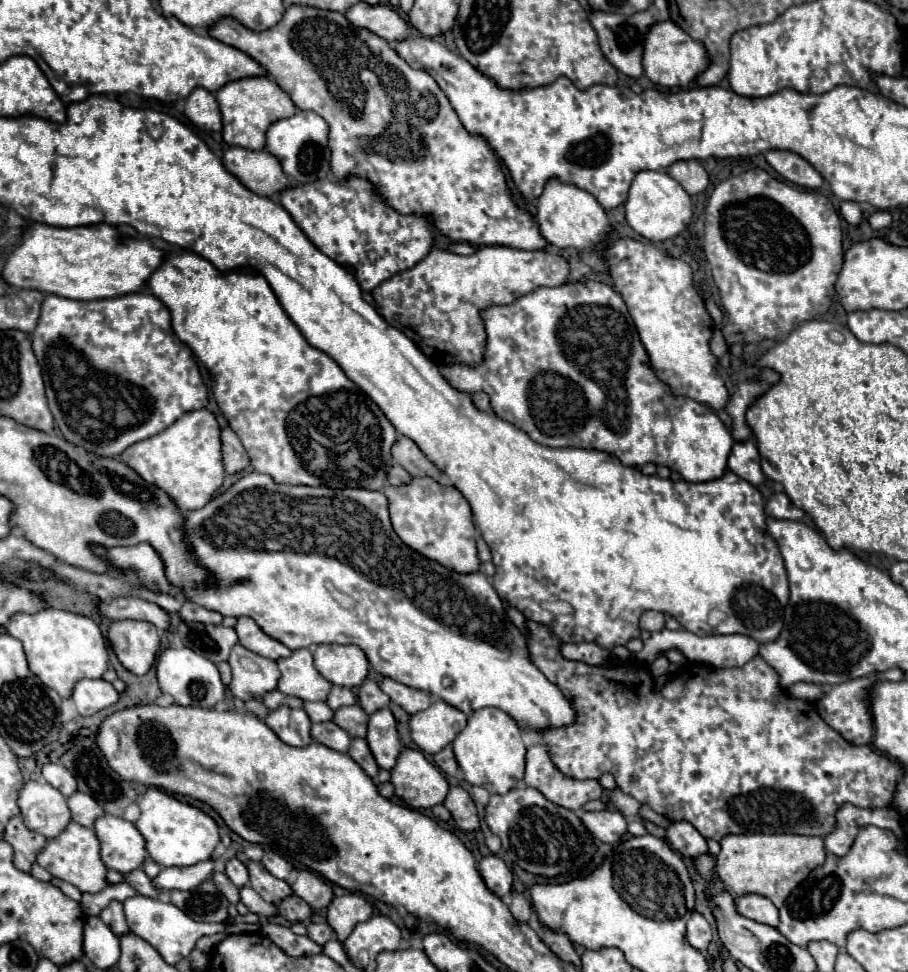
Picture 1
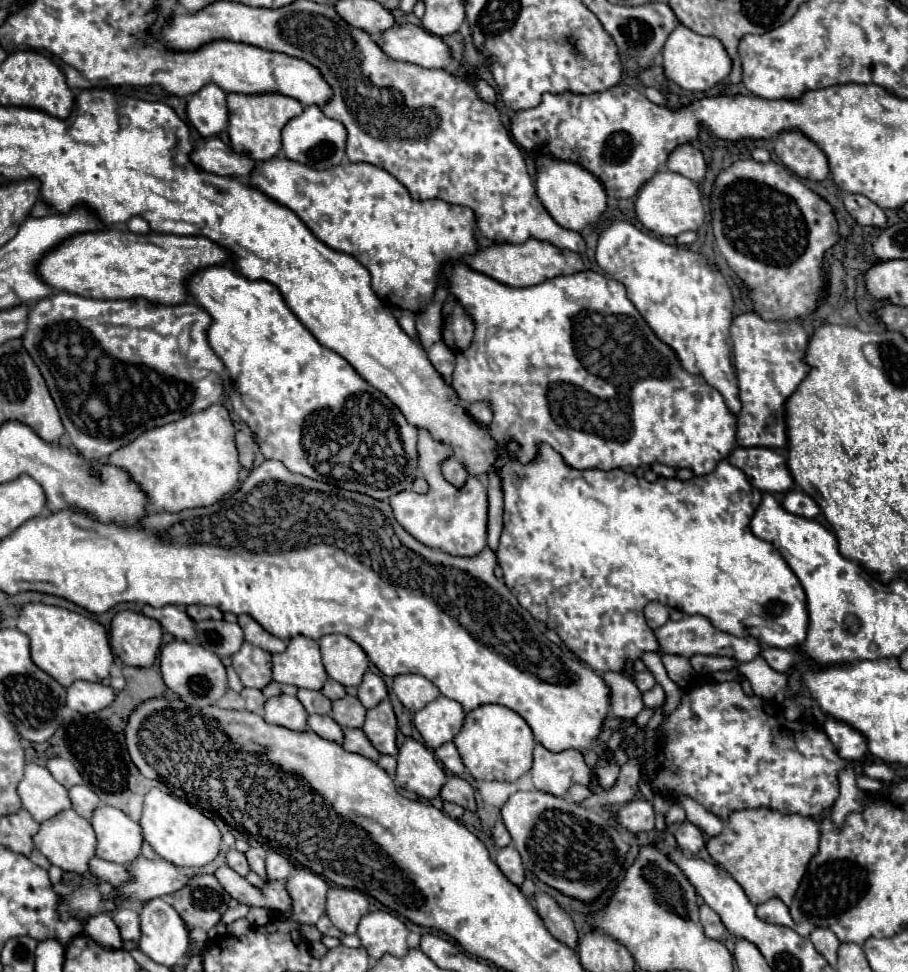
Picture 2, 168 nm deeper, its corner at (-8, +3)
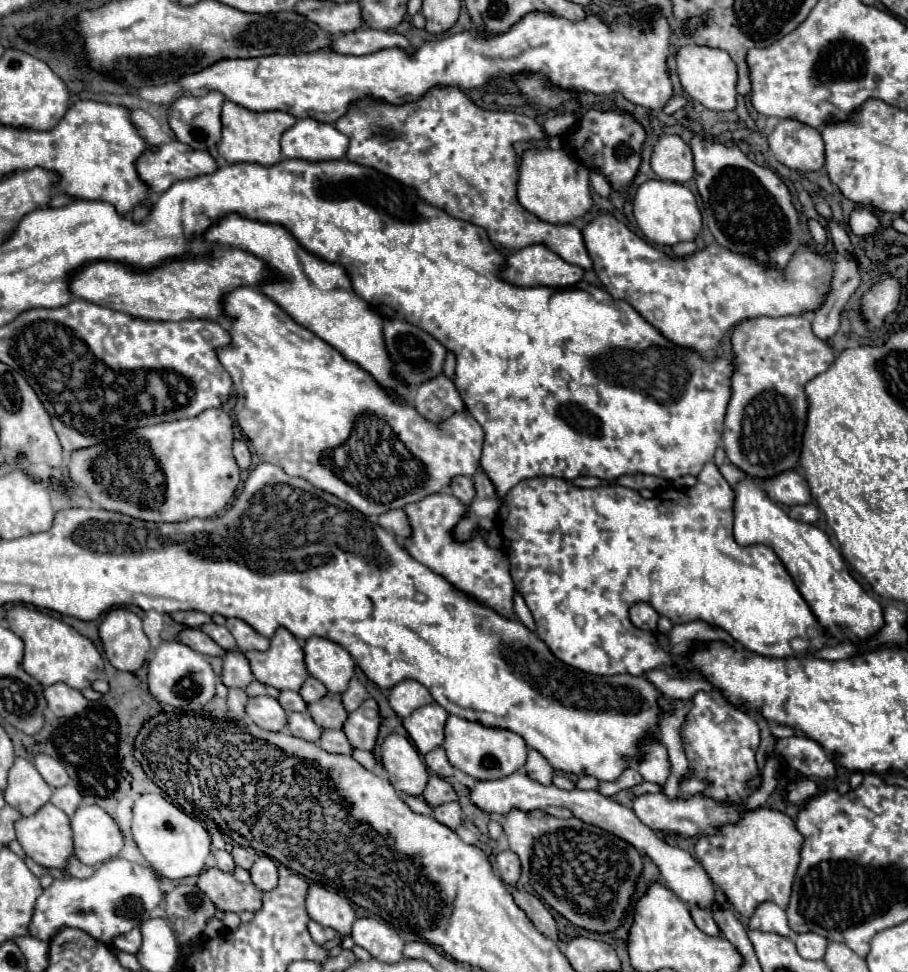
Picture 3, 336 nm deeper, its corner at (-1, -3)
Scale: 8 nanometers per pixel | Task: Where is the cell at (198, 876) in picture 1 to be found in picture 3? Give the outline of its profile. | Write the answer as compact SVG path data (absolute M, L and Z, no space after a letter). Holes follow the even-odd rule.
M113 857L101 863L87 879L55 879L51 887L37 897L33 919L29 923L29 935L39 941L49 941L59 927L75 927L109 945L115 937L145 923L149 919L149 911L153 911L161 899L163 893L159 889L159 879L151 867Z

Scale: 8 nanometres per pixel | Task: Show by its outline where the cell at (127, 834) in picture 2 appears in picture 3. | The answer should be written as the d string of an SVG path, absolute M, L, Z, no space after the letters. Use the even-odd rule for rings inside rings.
M85 805L71 817L73 831L73 853L75 857L91 867L117 857L123 849L123 835L117 823L101 807Z

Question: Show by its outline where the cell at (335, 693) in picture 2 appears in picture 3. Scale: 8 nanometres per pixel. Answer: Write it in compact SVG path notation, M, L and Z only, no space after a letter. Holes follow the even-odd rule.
M307 677L305 683L303 683L303 687L299 689L299 695L303 697L305 703L311 703L311 701L319 701L321 697L325 697L327 689L315 677Z

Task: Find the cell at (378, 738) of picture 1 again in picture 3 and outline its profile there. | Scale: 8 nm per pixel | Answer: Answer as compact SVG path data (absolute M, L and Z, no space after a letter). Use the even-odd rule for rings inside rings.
M369 697L359 705L359 709L349 713L349 717L343 723L343 733L347 735L351 747L373 751L377 731L379 731L379 707L375 699Z

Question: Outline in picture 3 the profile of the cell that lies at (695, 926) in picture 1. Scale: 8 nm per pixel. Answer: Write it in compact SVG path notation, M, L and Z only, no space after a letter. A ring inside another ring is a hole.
M693 905L691 907L691 917L693 917L695 925L703 933L707 933L707 935L719 935L719 927L717 927L717 923L715 923L715 919L713 919L713 915L711 915L709 909L699 907L699 905Z

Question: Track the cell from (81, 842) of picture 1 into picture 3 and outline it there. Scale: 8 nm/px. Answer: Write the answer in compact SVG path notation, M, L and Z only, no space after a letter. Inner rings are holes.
M47 803L43 805L37 813L21 817L15 823L17 831L17 841L21 843L23 851L39 865L43 867L63 867L63 863L73 855L73 843L71 843L71 827L69 827L69 817L59 811L55 805Z

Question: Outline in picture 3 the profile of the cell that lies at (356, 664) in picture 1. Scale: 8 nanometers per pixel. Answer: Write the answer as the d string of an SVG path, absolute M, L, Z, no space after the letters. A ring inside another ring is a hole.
M311 637L303 645L303 653L309 675L319 679L327 691L343 693L347 689L347 683L355 673L355 661L343 647L323 637Z

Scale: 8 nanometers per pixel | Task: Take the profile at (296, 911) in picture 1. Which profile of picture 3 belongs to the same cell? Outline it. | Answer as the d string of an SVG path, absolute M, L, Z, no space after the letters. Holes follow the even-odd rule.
M217 867L205 869L197 879L197 887L221 911L255 913L261 907L261 891L257 891L253 883L239 883L231 873L223 873Z

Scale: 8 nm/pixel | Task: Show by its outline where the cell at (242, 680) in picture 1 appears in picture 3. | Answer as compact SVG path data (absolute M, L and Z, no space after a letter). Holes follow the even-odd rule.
M231 651L231 655L227 655L223 659L223 671L219 675L219 681L227 687L241 687L245 689L255 677L251 675L247 657L239 651Z

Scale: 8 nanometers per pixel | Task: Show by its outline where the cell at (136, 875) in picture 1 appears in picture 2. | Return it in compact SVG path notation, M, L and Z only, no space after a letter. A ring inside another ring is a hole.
M94 857L90 861L90 873L98 875L100 879L108 881L110 885L122 885L122 883L128 883L132 879L132 875L128 873L128 869L124 865L110 863L110 861L104 861L100 857Z

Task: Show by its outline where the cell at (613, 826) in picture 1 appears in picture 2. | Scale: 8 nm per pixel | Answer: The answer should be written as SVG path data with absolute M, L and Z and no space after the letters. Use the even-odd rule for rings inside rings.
M638 797L638 799L622 805L614 813L614 821L622 829L632 833L632 835L650 831L650 829L654 829L654 809L652 809L652 803L646 801L644 797Z

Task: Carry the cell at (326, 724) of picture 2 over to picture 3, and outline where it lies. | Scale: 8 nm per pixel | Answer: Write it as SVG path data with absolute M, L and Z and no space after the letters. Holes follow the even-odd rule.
M289 713L287 729L291 735L305 739L305 741L317 741L321 735L321 727L307 713Z

